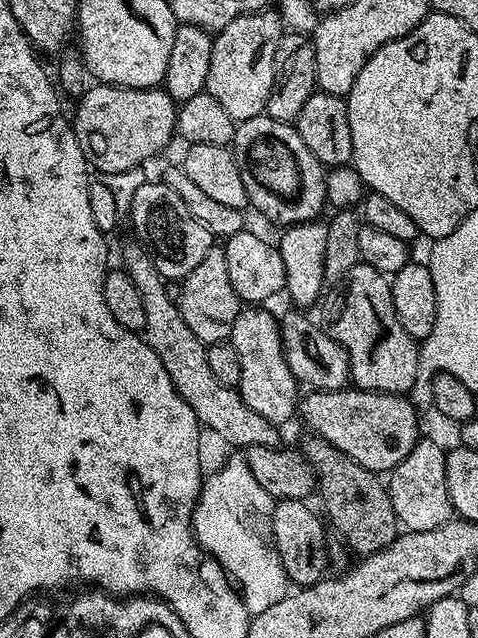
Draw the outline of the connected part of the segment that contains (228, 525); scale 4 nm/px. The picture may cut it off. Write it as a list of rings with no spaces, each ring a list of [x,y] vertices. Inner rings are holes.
[[[235,453],[228,463],[223,463],[212,475],[204,478],[199,489],[199,500],[195,502],[195,510],[191,513],[191,527],[195,531],[195,539],[199,546],[215,559],[228,576],[234,581],[243,603],[250,614],[256,615],[266,611],[289,593],[289,580],[283,562],[279,560],[279,553],[269,542],[268,536],[259,532],[259,518],[270,516],[273,500],[261,484],[249,473],[249,465],[242,454]]]

